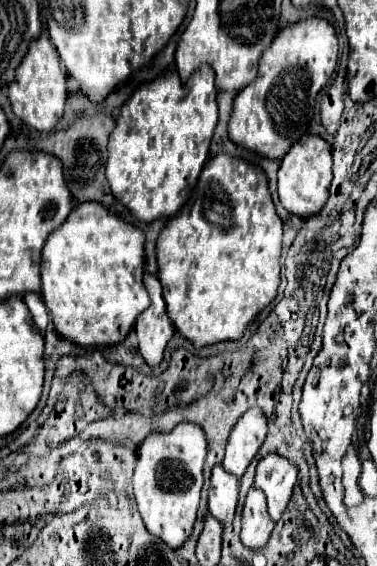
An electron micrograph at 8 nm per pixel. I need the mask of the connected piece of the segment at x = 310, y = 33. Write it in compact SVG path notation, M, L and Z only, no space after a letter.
M310 17L282 29L272 47L262 55L258 79L238 91L228 135L236 145L260 153L268 159L282 159L286 151L308 133L316 95L330 81L338 59L338 37L326 19Z

